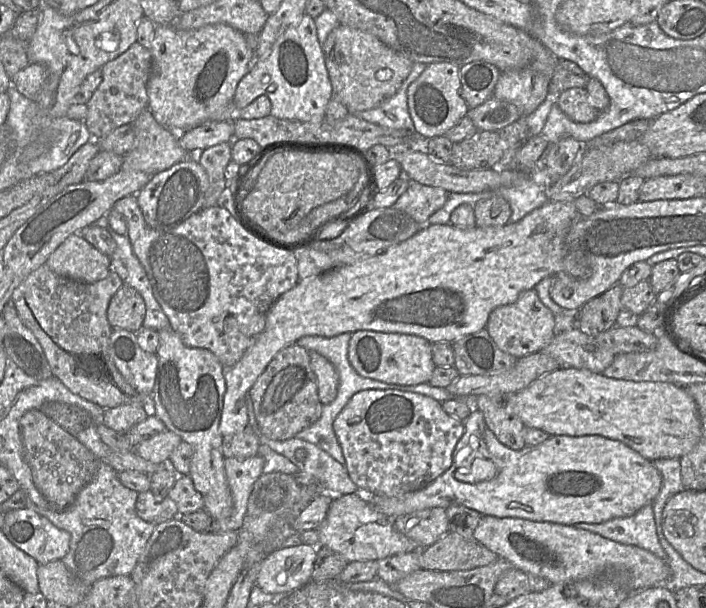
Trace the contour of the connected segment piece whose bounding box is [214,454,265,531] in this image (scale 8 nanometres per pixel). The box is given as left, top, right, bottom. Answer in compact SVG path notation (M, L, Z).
M260 455L249 458L225 458L224 467L233 498L233 512L225 521L214 521L214 530L238 531L243 524L247 503L254 483L264 473L265 459Z

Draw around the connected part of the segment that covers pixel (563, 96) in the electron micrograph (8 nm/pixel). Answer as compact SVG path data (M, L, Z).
M585 88L566 89L556 97L556 101L562 111L577 122L591 122L600 112L589 103Z

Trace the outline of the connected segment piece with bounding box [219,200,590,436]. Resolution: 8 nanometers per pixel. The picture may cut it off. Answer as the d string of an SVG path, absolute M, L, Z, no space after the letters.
M549 200L519 221L502 226L459 228L451 223L425 224L412 237L381 253L299 280L273 303L267 313L265 329L242 359L224 369L226 392L219 426L221 434L227 436L240 432L247 425L259 434L250 390L273 357L304 336L334 337L345 332L371 330L416 335L432 344L452 343L485 329L495 308L516 302L524 292L533 289L547 276L565 272L575 278L586 278L590 273L589 266L567 244L568 231L578 216L574 202Z

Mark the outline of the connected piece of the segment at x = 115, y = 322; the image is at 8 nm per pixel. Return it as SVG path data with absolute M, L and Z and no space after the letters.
M123 283L110 300L107 319L113 328L137 333L143 327L146 305L142 296Z

